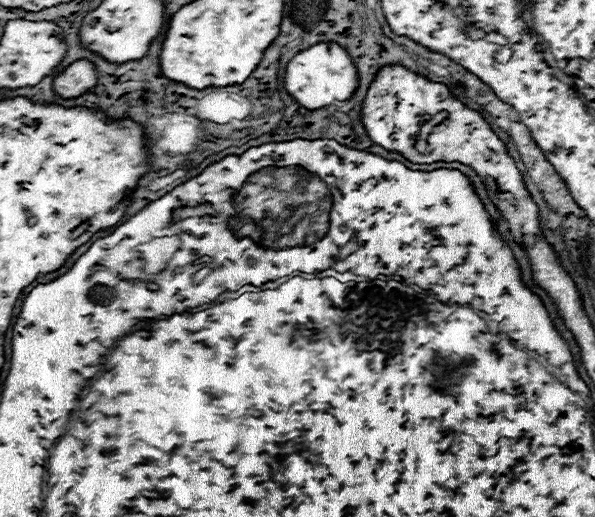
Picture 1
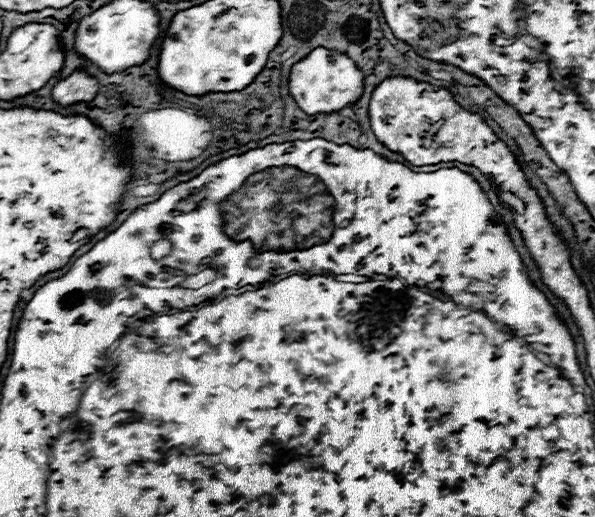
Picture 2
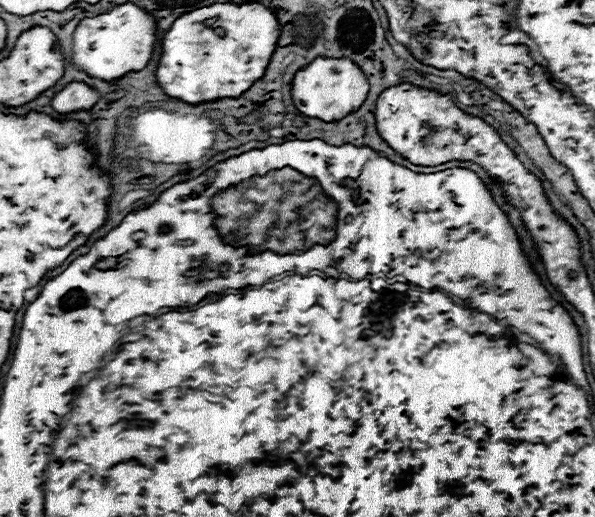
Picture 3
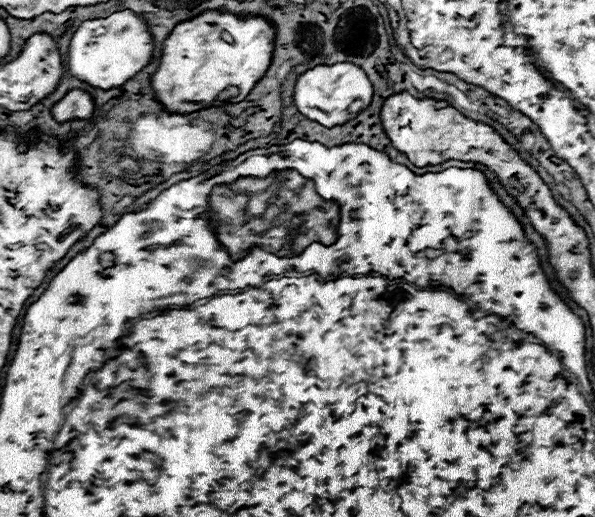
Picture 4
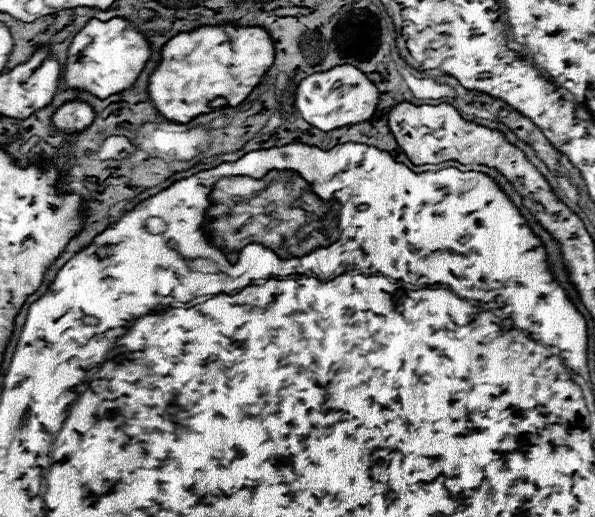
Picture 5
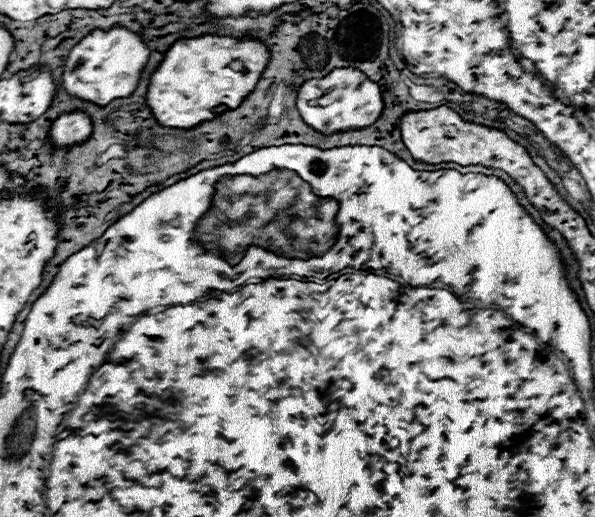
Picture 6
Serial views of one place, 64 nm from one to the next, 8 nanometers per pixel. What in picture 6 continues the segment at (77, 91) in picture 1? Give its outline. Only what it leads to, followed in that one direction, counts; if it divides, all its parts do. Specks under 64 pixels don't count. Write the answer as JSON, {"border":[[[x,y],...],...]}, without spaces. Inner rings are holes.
{"border":[[[84,110],[60,114],[50,130],[50,138],[56,146],[70,146],[86,140],[92,134],[92,120]]]}

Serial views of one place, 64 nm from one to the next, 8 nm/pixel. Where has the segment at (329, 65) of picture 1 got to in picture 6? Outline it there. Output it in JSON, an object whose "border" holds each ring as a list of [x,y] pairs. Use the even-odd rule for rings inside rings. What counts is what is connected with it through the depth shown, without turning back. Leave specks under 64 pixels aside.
{"border":[[[336,68],[324,78],[306,80],[298,90],[298,112],[306,124],[320,134],[334,134],[348,128],[364,128],[378,120],[384,108],[382,92],[364,72],[356,68]]]}

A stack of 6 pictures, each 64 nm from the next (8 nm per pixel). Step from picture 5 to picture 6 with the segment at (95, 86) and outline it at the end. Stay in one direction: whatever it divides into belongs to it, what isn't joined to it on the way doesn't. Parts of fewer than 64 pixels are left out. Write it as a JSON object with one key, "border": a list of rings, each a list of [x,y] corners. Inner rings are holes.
{"border":[[[114,26],[106,32],[94,28],[70,50],[66,70],[62,74],[62,86],[70,96],[106,106],[112,98],[130,96],[136,90],[140,74],[148,62],[148,56],[150,50],[142,42],[142,38],[130,32],[128,28]]]}

